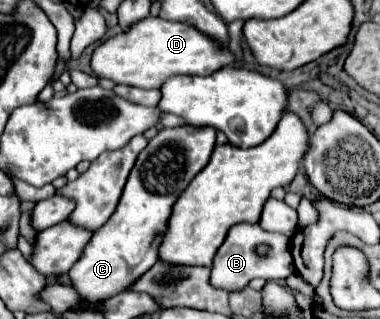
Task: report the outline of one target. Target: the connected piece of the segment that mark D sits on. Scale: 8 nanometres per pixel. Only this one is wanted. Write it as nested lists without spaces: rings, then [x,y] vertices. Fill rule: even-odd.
[[[148,16],[132,24],[128,30],[110,36],[94,50],[90,60],[90,68],[98,78],[108,78],[114,84],[136,88],[158,88],[166,78],[174,74],[208,76],[230,64],[234,64],[234,56],[228,48],[218,46],[188,24],[168,22],[158,16]]]

